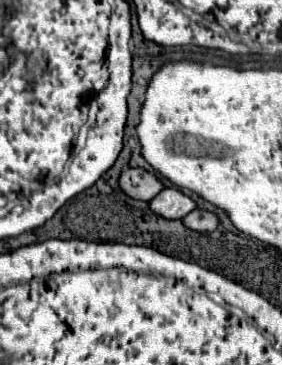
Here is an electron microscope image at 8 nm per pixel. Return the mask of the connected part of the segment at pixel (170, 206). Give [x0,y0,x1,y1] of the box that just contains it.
[149,187,195,219]

